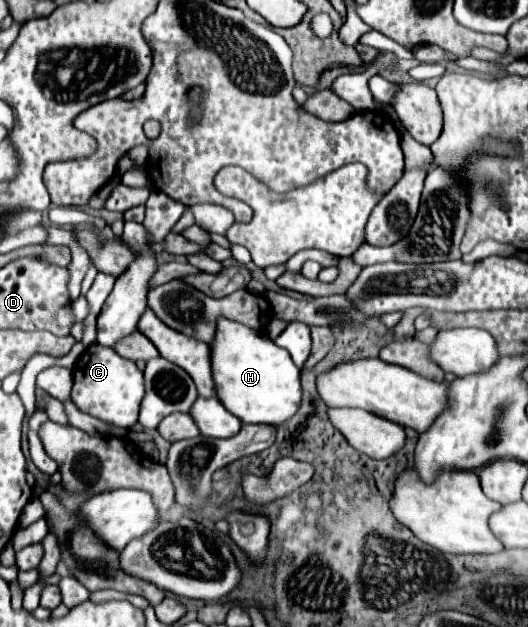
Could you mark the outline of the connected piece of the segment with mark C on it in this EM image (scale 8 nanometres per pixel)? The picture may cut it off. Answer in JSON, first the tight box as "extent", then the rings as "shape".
{"extent":[71,344,145,428],"shape":[[[91,344],[73,366],[73,392],[71,392],[73,404],[81,412],[91,414],[107,424],[119,428],[131,428],[137,422],[143,394],[145,394],[143,372],[135,366],[133,360],[121,358],[111,348],[105,348],[101,344]]]}

